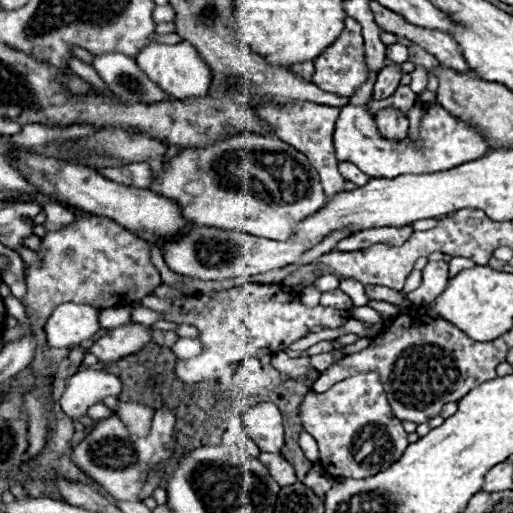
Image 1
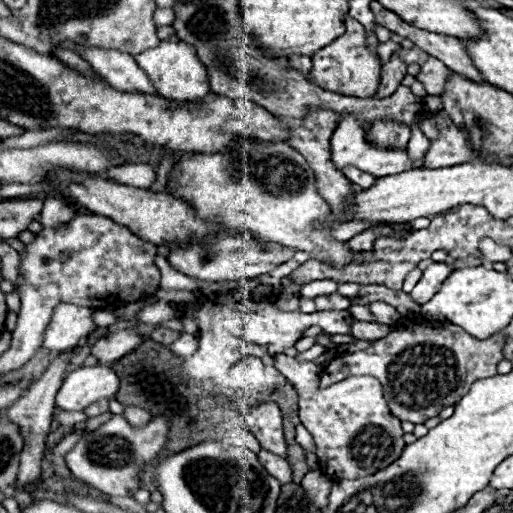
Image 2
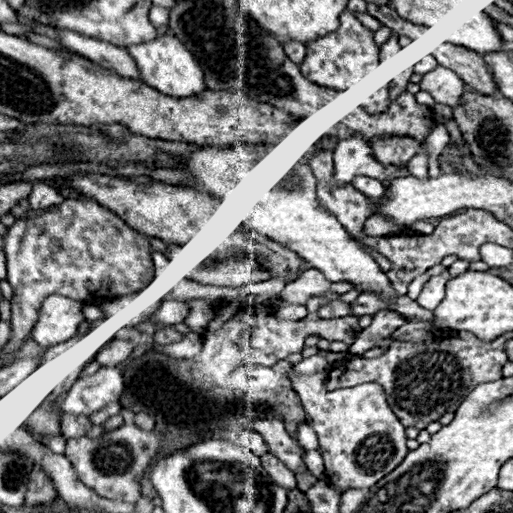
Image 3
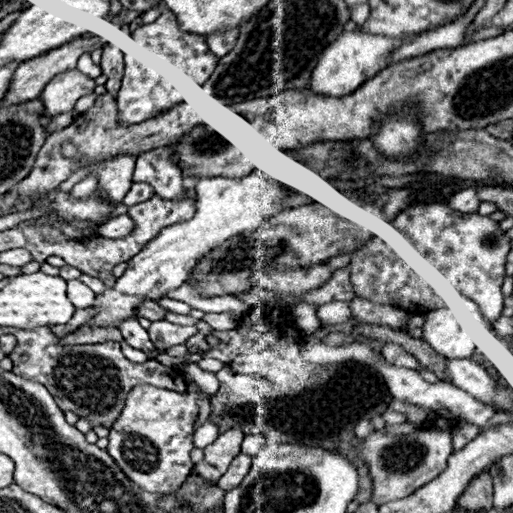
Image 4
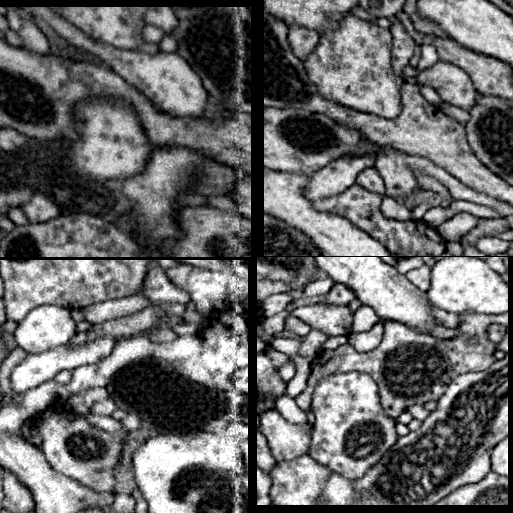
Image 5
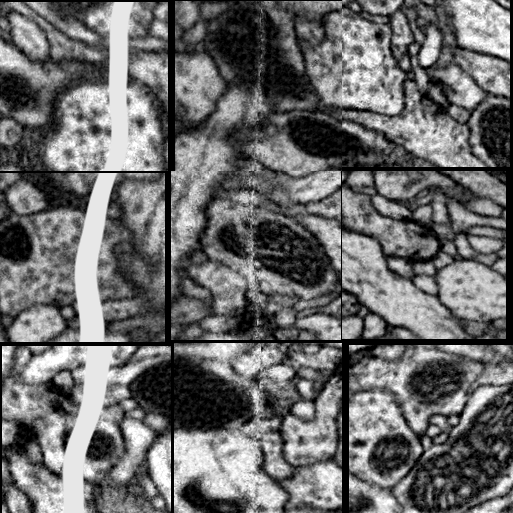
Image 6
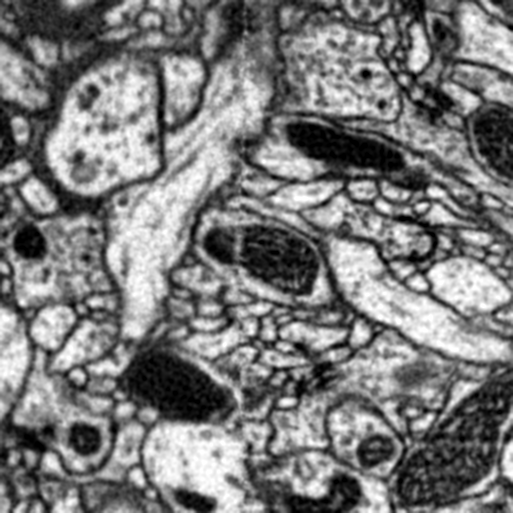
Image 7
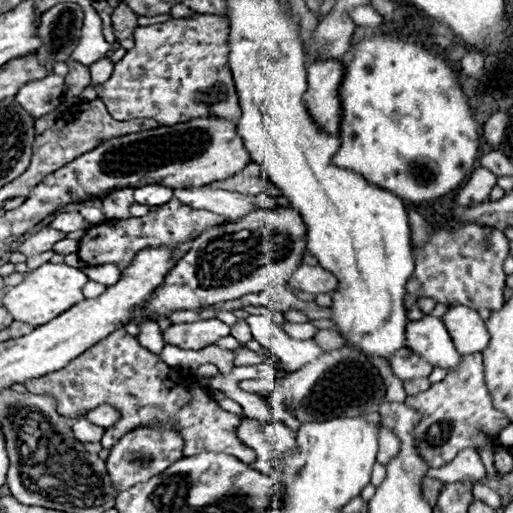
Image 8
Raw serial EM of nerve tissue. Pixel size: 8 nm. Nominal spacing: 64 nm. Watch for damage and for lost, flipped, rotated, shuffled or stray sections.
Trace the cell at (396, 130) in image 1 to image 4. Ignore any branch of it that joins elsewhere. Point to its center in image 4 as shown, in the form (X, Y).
(114, 175)

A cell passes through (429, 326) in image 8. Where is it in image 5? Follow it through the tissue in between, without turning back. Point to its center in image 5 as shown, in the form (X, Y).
(37, 369)

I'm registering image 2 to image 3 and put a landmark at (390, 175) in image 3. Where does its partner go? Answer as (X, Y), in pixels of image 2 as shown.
(384, 168)

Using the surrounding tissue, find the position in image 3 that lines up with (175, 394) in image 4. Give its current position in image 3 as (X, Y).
(335, 392)

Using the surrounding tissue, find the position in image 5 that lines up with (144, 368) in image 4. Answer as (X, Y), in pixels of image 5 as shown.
(356, 352)

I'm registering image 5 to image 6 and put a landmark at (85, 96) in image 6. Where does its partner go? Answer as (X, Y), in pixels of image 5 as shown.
(89, 102)

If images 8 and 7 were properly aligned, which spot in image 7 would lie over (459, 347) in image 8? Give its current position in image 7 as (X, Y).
(59, 344)

